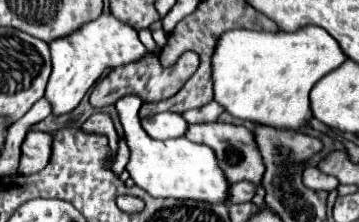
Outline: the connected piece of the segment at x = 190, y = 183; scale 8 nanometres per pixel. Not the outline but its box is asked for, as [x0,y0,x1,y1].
[116,96,230,204]

